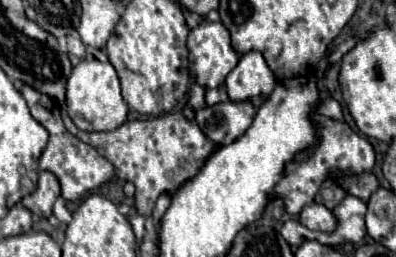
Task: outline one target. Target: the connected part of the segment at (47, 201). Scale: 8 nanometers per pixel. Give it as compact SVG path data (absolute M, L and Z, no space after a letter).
M40 171L38 177L38 187L34 193L22 199L22 205L32 211L38 217L50 217L52 215L52 205L60 197L60 185L58 179L50 171Z

